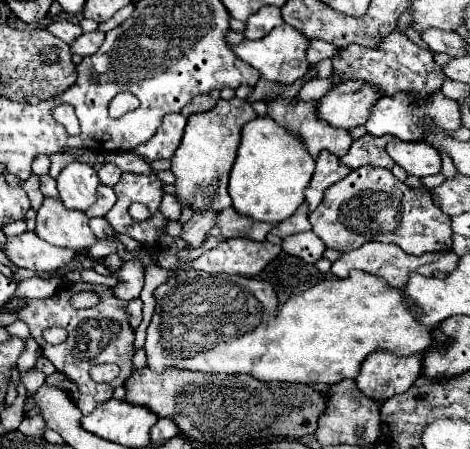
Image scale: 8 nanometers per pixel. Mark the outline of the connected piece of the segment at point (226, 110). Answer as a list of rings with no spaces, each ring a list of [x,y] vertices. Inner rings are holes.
[[[238,97],[230,101],[218,99],[218,103],[208,113],[196,113],[188,117],[182,143],[176,149],[176,155],[172,157],[172,173],[176,175],[178,197],[190,203],[194,211],[198,209],[222,211],[232,205],[228,195],[228,175],[236,159],[240,131],[254,117],[258,115],[252,109],[252,105]]]

